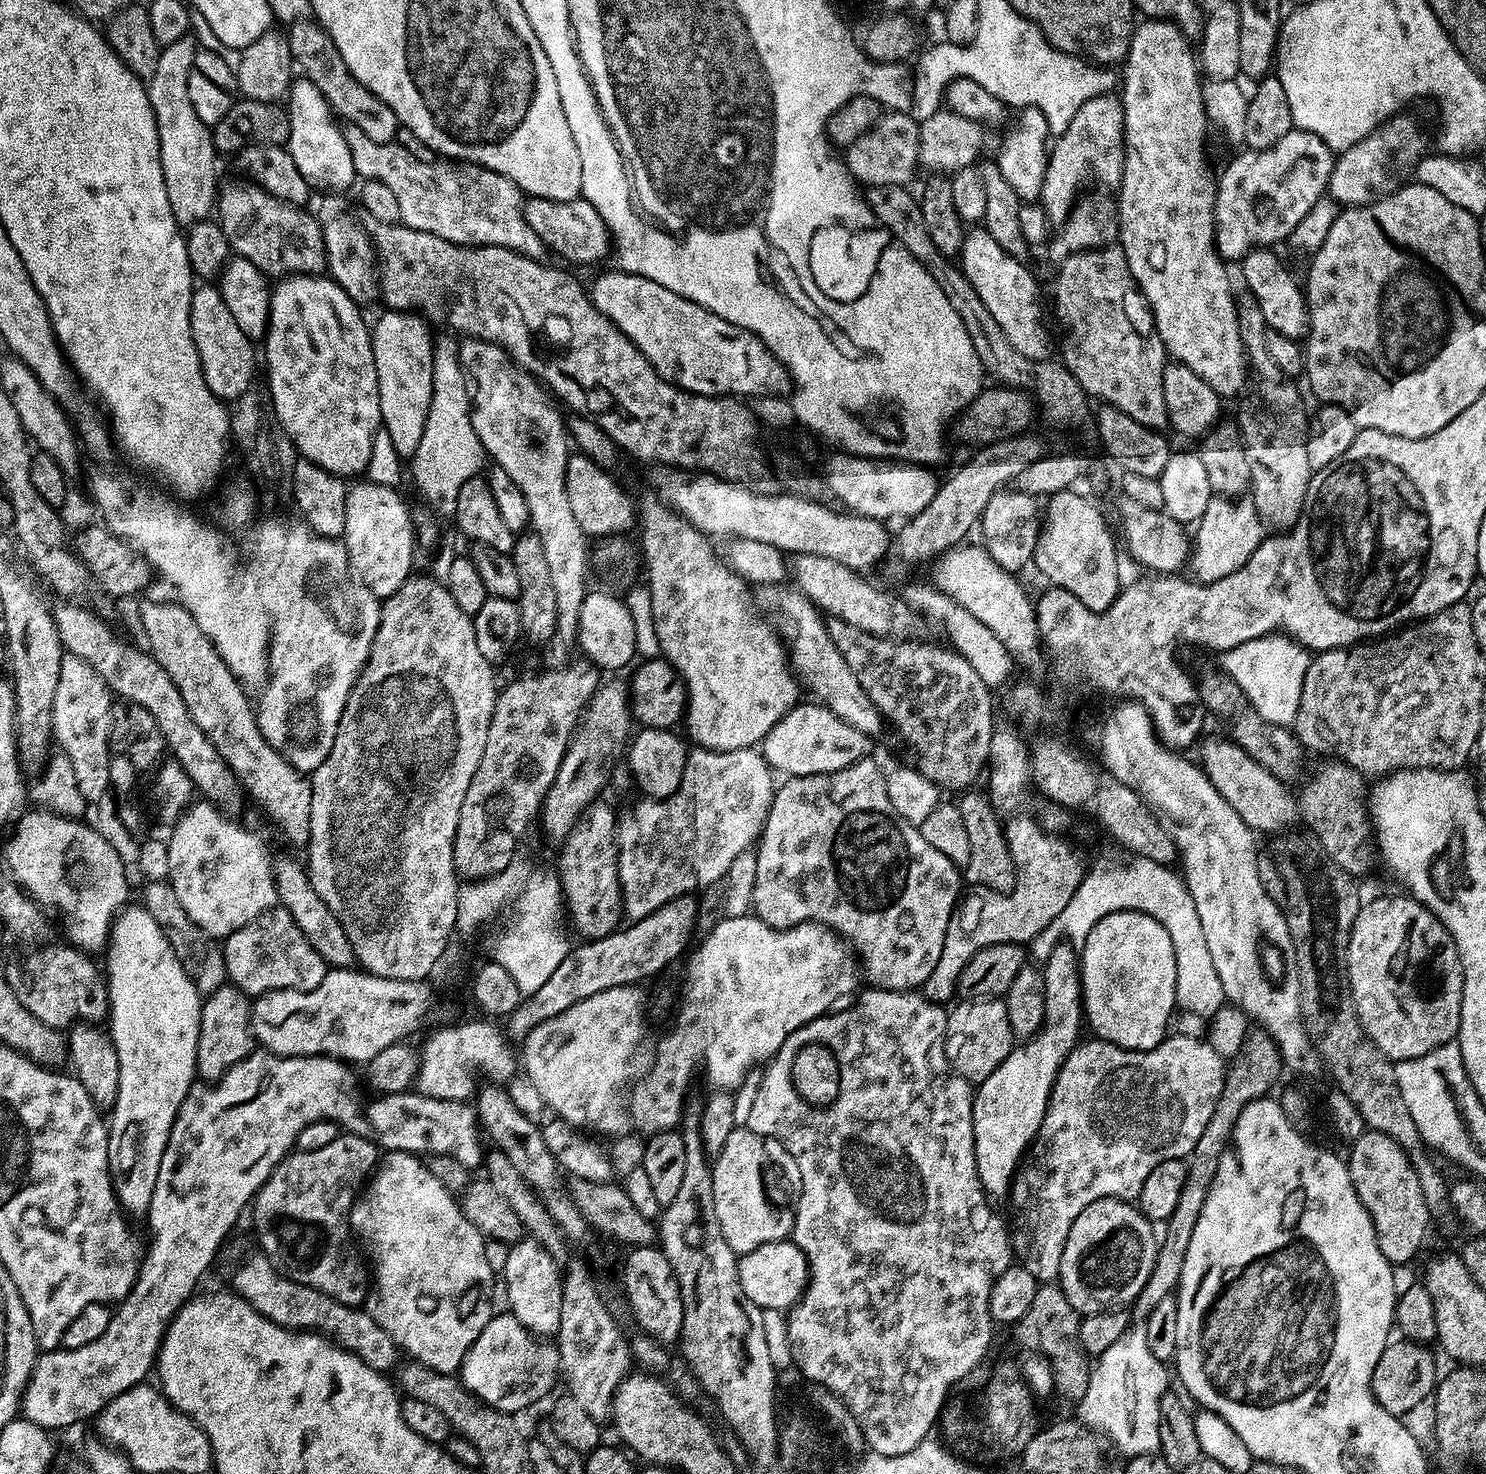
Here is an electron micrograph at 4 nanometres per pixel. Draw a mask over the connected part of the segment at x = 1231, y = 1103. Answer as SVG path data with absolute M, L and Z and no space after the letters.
M1263 1030L1249 1031L1239 1052L1233 1056L1224 1074L1222 1094L1214 1106L1214 1114L1210 1114L1210 1122L1206 1122L1206 1130L1202 1130L1198 1142L1194 1142L1194 1150L1186 1157L1186 1186L1182 1186L1182 1194L1178 1197L1178 1206L1174 1206L1174 1214L1163 1225L1164 1236L1159 1237L1154 1258L1154 1270L1150 1270L1150 1278L1146 1278L1146 1286L1136 1295L1130 1305L1130 1316L1133 1321L1147 1321L1148 1316L1158 1306L1158 1301L1173 1295L1180 1285L1182 1262L1186 1260L1186 1246L1190 1244L1190 1234L1194 1232L1194 1222L1198 1222L1198 1214L1202 1212L1202 1202L1206 1202L1206 1194L1210 1192L1210 1182L1214 1182L1214 1174L1218 1174L1218 1162L1224 1151L1230 1146L1232 1131L1236 1129L1238 1114L1250 1102L1267 1097L1268 1092L1276 1084L1282 1073L1280 1050L1272 1041L1270 1034Z

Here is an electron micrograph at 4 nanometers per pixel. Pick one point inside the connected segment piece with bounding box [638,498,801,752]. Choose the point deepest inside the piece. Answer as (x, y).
(737, 677)

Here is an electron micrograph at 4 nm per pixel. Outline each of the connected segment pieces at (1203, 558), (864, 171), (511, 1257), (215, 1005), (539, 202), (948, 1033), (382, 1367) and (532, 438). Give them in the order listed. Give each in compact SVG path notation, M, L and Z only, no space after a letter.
M1213 498L1194 531L1196 540L1194 536L1190 544L1190 569L1200 584L1209 584L1215 580L1223 581L1226 574L1242 567L1265 539L1266 525L1256 513L1256 505L1251 499Z
M888 110L862 138L847 145L846 163L853 180L864 186L911 185L912 175L920 168L918 158L918 134L920 126L911 114L904 110Z
M521 1238L513 1243L506 1254L506 1266L502 1273L504 1292L508 1295L512 1315L522 1322L527 1332L537 1338L555 1337L560 1328L562 1310L562 1268L546 1254L542 1245L531 1238Z
M225 986L207 993L200 1005L200 1029L198 1030L198 1054L196 1071L204 1082L221 1080L232 1065L242 1062L254 1050L254 1037L250 1019L250 1002L235 986Z
M528 196L524 202L524 217L526 226L542 238L545 249L549 253L557 252L569 265L596 264L604 255L609 255L614 241L609 232L602 214L594 210L588 200L577 198L575 200L551 200L541 196Z
M995 996L964 998L959 1002L956 1009L948 1012L948 1025L943 1031L947 1067L955 1075L966 1078L969 1084L979 1086L1012 1053L1014 1037L1010 1030L1010 1014L1006 1014L1003 999Z
M263 1254L246 1257L233 1270L230 1288L270 1322L290 1328L293 1332L319 1332L321 1336L335 1340L338 1347L362 1358L362 1362L366 1362L366 1366L375 1372L391 1373L401 1359L402 1353L394 1338L390 1338L390 1334L386 1334L386 1330L382 1330L382 1326L370 1318L367 1310L354 1304L338 1302L338 1298L330 1298L330 1294L314 1290L314 1286L291 1280Z
M472 337L463 339L457 347L464 373L470 377L472 393L471 425L478 434L479 442L487 457L495 464L502 466L506 474L517 483L526 499L529 527L541 539L545 561L549 567L550 582L553 583L554 596L558 616L556 618L557 633L568 640L575 637L578 614L581 604L588 593L586 586L586 543L585 536L574 514L571 513L570 502L565 490L565 466L570 455L570 440L564 418L561 418L558 407L545 390L545 387L527 369L519 364L500 345L488 340Z

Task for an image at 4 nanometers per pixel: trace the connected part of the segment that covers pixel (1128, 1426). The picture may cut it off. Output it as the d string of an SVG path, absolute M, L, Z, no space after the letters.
M1129 1327L1124 1336L1095 1361L1086 1394L1078 1401L1079 1419L1089 1428L1103 1432L1125 1457L1155 1453L1160 1446L1160 1399L1170 1388L1164 1368L1167 1368L1165 1361L1154 1358L1150 1350L1147 1327Z

